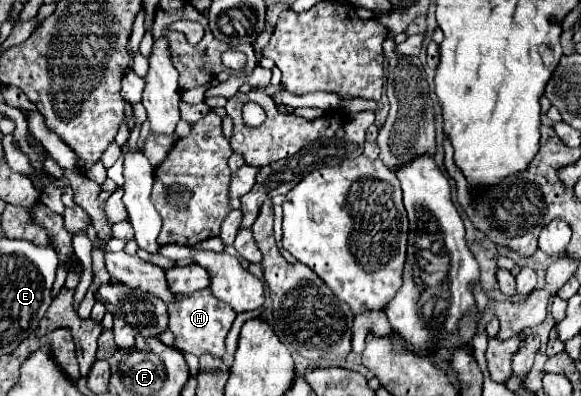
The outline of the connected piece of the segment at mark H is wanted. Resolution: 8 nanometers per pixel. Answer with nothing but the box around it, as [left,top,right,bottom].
[169,288,235,358]

